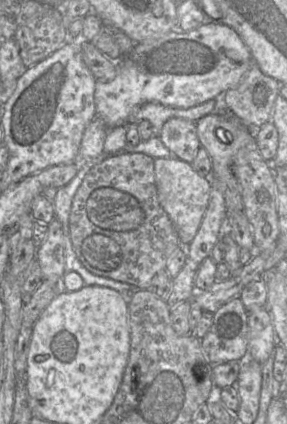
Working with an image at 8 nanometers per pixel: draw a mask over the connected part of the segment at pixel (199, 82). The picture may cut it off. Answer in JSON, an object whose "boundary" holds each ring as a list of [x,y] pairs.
{"boundary":[[[212,22],[188,32],[177,29],[161,37],[134,43],[132,50],[115,63],[115,78],[110,82],[96,80],[94,92],[96,116],[104,121],[108,129],[128,124],[131,114],[145,103],[187,109],[223,96],[241,82],[254,62],[248,47],[232,28]]]}

